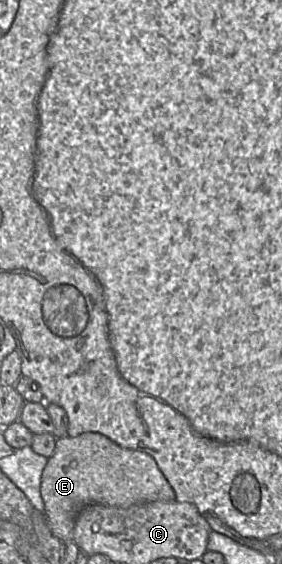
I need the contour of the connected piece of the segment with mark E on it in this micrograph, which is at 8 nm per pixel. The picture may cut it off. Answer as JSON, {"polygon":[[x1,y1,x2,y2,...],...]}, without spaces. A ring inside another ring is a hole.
{"polygon":[[85,432,77,437,57,437,53,455,42,472,41,495,52,534,63,542,74,540,75,521,80,511,92,504,127,508,154,501,172,502,175,492,149,454,123,448,100,433]]}

